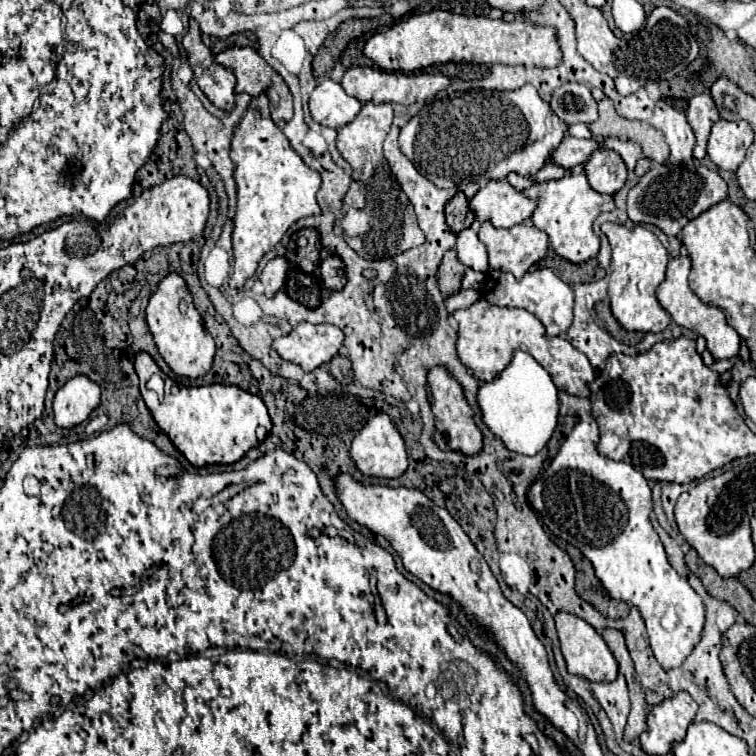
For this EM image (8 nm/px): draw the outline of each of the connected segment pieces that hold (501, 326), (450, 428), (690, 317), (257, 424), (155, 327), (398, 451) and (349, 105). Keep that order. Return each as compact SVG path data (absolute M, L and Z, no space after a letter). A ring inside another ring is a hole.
M481 298L467 310L455 310L453 318L459 324L459 340L457 340L459 360L467 368L473 370L475 378L479 378L483 382L491 382L493 378L497 378L497 374L501 374L507 368L507 364L513 358L513 352L523 350L523 352L529 352L551 374L557 388L563 388L569 394L577 394L577 396L589 396L589 384L595 380L595 372L593 372L587 356L583 352L577 352L577 348L573 348L573 344L569 344L569 340L565 340L565 338L559 338L559 336L549 338L545 334L545 326L531 312L527 312L523 308L499 308L499 306L489 304L485 298Z
M435 366L427 376L427 392L429 402L435 414L435 442L441 450L461 450L467 456L473 456L481 452L483 436L473 420L473 408L469 406L461 384L447 372L443 366Z
M679 254L679 256L675 256L675 258L669 260L665 282L661 282L659 288L657 288L657 300L659 300L659 304L671 314L673 322L677 322L679 326L689 328L689 330L701 334L707 340L707 348L711 350L711 354L715 358L721 360L721 358L737 356L739 354L739 346L741 346L739 334L727 324L725 314L719 308L709 306L709 304L703 304L697 298L697 294L689 288L689 282L687 282L689 270L691 270L691 258L687 254Z
M147 352L135 354L135 372L141 378L141 396L151 410L159 428L171 438L179 452L193 464L233 464L243 458L243 454L263 442L271 430L271 418L267 414L265 402L245 392L239 386L225 384L207 384L207 386L177 386L163 370L155 364L155 360ZM159 374L165 380L165 396L159 402L157 394L147 390L145 382L149 376Z
M171 272L159 282L157 290L151 294L147 304L147 324L155 338L159 354L165 358L165 362L177 376L199 378L211 370L215 356L215 342L211 334L205 330L201 314L197 312L193 296L181 274Z
M379 412L375 414L363 428L361 432L355 436L353 444L351 444L351 458L355 460L357 468L365 474L365 476L377 476L377 478L399 478L407 466L407 446L403 436L399 434L395 422L391 420L389 414Z
M325 78L313 90L309 108L315 122L329 128L343 128L345 124L355 120L363 104L357 98L345 94L341 84L333 82L331 78Z

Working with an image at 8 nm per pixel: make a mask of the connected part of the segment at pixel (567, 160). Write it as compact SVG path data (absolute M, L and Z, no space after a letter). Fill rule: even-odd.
M565 136L565 140L559 144L557 152L553 152L553 162L561 164L563 168L573 168L577 164L585 164L593 152L601 148L601 142L597 138L591 140L577 140L573 136Z

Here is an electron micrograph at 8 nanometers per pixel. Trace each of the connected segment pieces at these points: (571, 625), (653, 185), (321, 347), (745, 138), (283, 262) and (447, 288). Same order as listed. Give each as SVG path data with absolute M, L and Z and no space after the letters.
M557 612L555 624L561 640L561 652L567 660L567 670L571 674L583 676L589 682L613 682L617 678L617 660L609 652L603 636L597 634L597 630L591 624L587 624L583 618L573 616L569 612Z
M685 164L685 166L653 166L631 190L627 200L627 214L637 224L653 224L667 236L677 236L683 226L697 218L713 204L727 198L727 182L707 166Z
M301 322L293 332L277 338L273 342L273 348L283 360L295 362L309 372L337 356L343 340L343 330L333 324Z
M719 120L713 124L711 138L707 142L707 156L717 168L735 172L741 166L745 152L751 144L753 130L749 128L749 124L745 124L743 120Z
M275 256L273 260L267 262L263 274L261 274L261 282L265 286L265 296L273 296L275 292L279 292L285 284L285 276L287 276L287 268L289 262L283 256Z
M449 250L445 254L445 260L439 268L439 274L437 274L437 282L439 282L439 288L445 296L451 296L451 294L457 294L459 288L461 288L461 278L465 274L465 264L457 258L457 252L455 250Z

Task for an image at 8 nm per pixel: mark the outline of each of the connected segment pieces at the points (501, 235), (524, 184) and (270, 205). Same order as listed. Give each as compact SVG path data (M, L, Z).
M483 222L479 228L479 240L487 246L489 266L501 272L511 272L515 278L521 278L535 262L543 260L549 248L549 236L531 222L521 222L511 228L495 228L491 222Z
M515 172L509 174L507 180L509 180L509 184L511 184L513 188L517 188L517 190L527 190L527 188L531 188L531 186L535 184L533 178L529 178L529 176L519 176L519 174L515 174Z
M267 94L253 98L243 114L231 142L231 158L237 164L237 216L233 220L233 276L229 286L243 288L255 274L263 254L279 244L291 224L321 212L315 198L321 186L321 174L301 160L281 128L271 120Z

